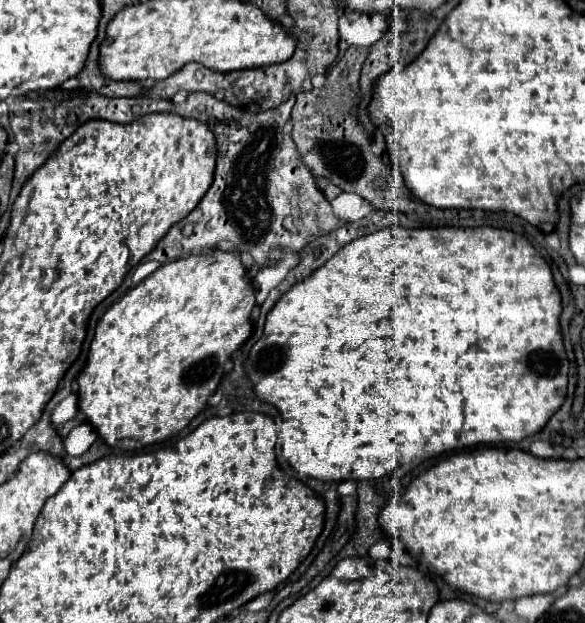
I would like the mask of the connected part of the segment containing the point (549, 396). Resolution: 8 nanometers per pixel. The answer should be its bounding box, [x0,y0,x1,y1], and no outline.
[245,225,569,481]

